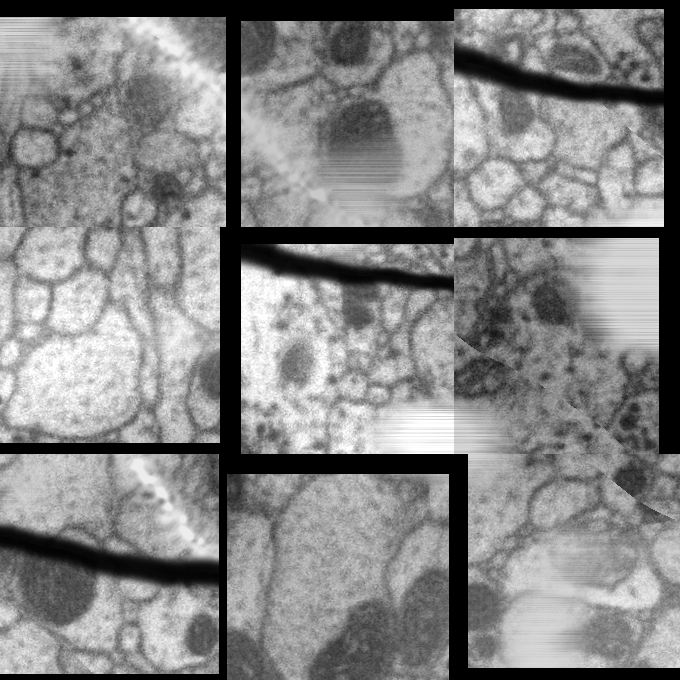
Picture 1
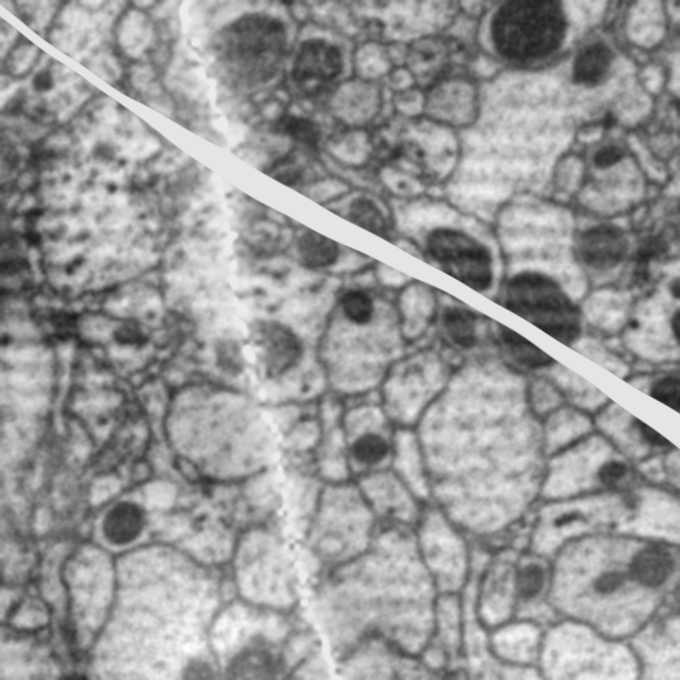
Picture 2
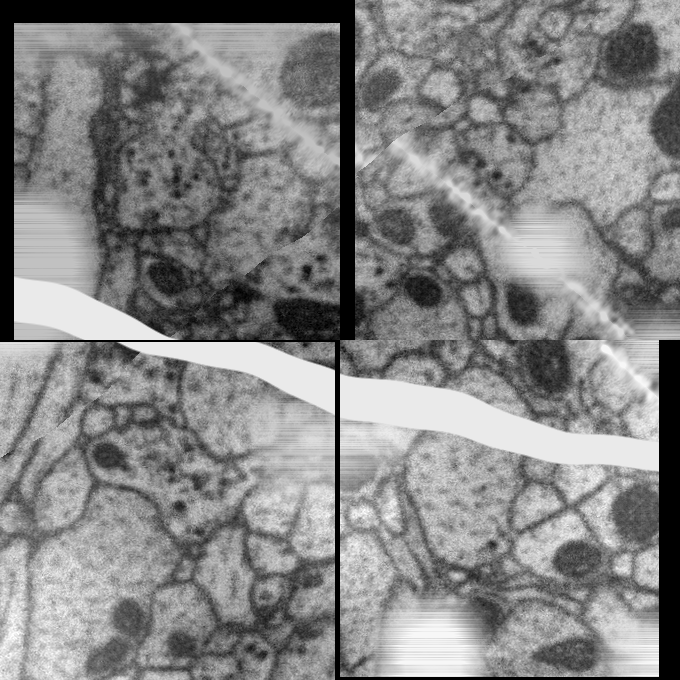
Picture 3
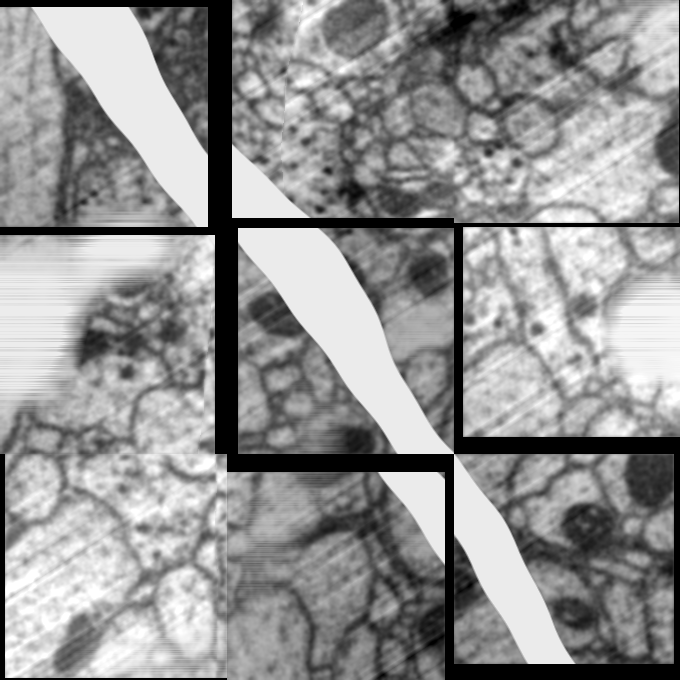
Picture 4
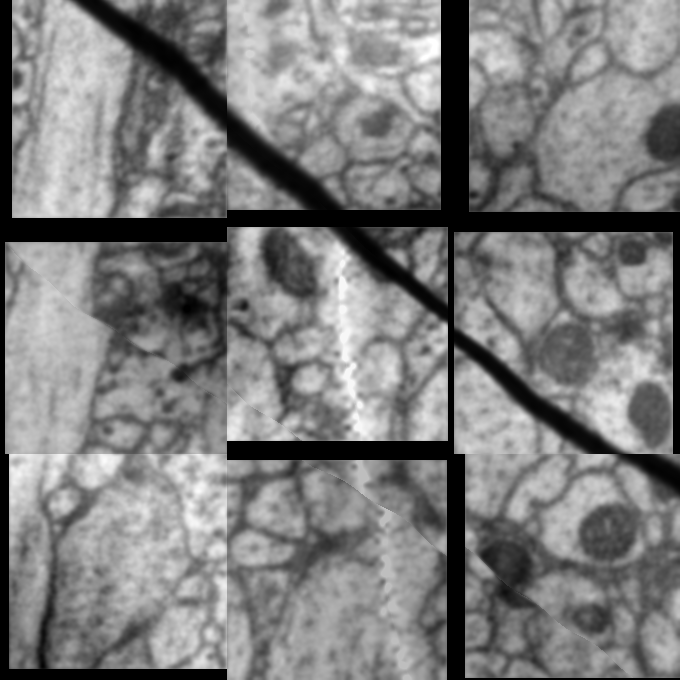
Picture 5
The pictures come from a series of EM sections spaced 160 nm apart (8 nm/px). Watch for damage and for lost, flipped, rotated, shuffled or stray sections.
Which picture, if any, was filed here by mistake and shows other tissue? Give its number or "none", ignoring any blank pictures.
none

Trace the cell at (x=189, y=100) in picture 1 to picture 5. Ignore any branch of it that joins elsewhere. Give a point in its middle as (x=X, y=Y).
(x=433, y=88)

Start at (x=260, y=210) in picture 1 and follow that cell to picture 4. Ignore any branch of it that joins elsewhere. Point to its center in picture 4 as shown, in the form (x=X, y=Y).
(x=530, y=124)

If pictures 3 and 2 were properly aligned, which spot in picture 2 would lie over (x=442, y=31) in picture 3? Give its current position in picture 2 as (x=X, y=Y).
(x=364, y=9)

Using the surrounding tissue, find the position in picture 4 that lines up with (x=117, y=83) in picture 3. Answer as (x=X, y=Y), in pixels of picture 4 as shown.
(x=63, y=100)

